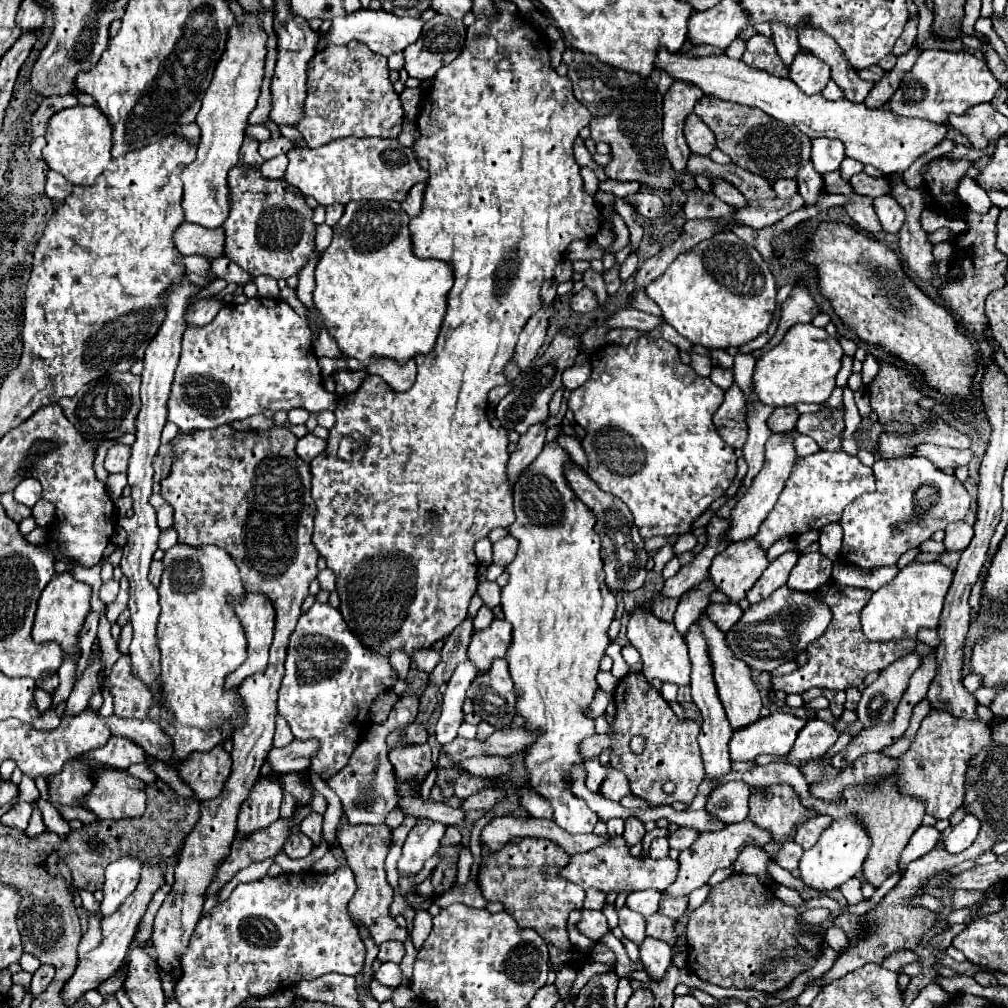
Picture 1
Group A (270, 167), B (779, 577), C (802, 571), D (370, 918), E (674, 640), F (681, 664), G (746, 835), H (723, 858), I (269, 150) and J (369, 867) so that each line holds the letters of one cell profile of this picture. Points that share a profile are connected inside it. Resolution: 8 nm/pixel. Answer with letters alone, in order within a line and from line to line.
A
B
C
D J
E F
G H
I

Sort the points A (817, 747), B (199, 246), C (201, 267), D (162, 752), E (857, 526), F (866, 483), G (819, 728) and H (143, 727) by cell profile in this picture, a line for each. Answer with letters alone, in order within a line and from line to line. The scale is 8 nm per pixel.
A G
B
C
D H
E
F

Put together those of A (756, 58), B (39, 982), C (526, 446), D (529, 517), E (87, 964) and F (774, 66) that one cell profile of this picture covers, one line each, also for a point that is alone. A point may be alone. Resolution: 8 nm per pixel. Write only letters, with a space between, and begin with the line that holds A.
A F
B
C
D
E

